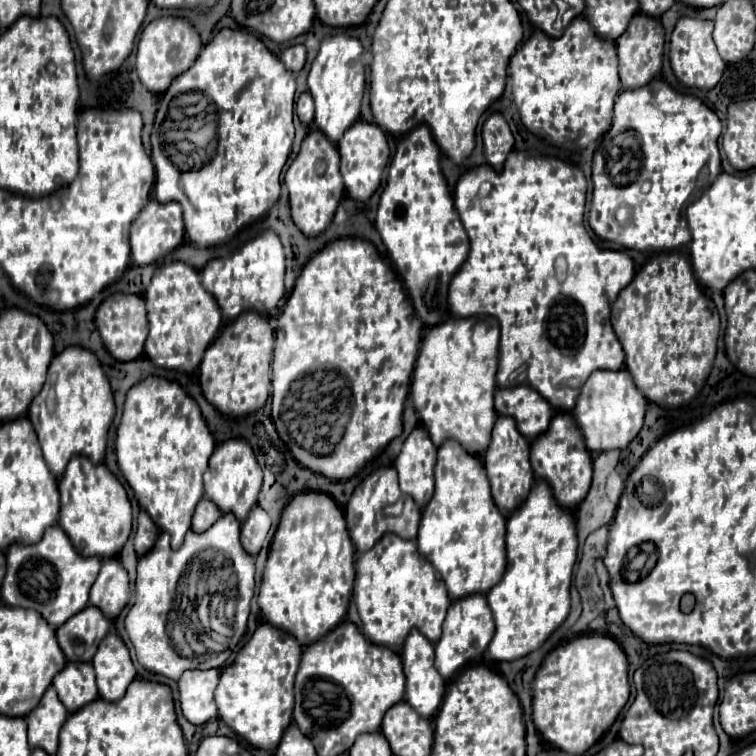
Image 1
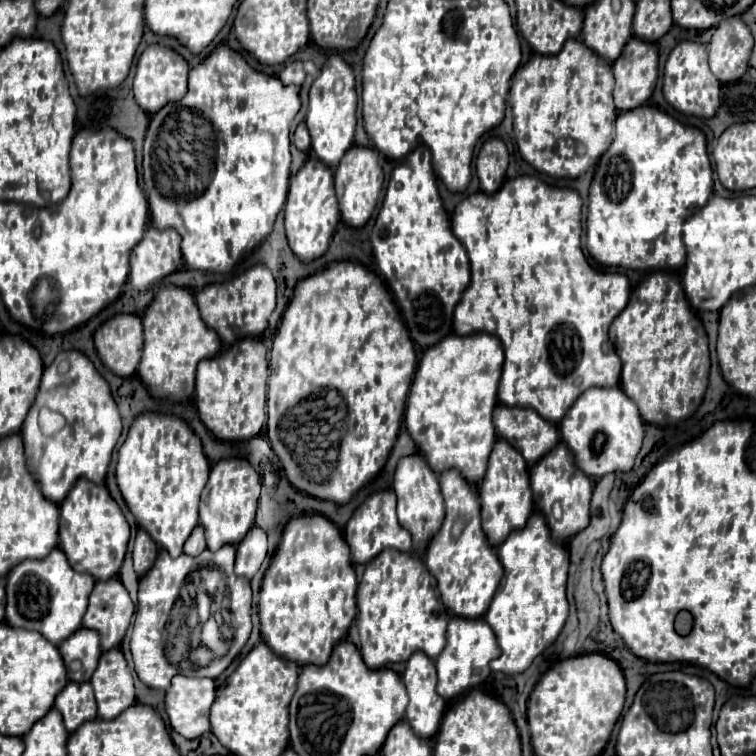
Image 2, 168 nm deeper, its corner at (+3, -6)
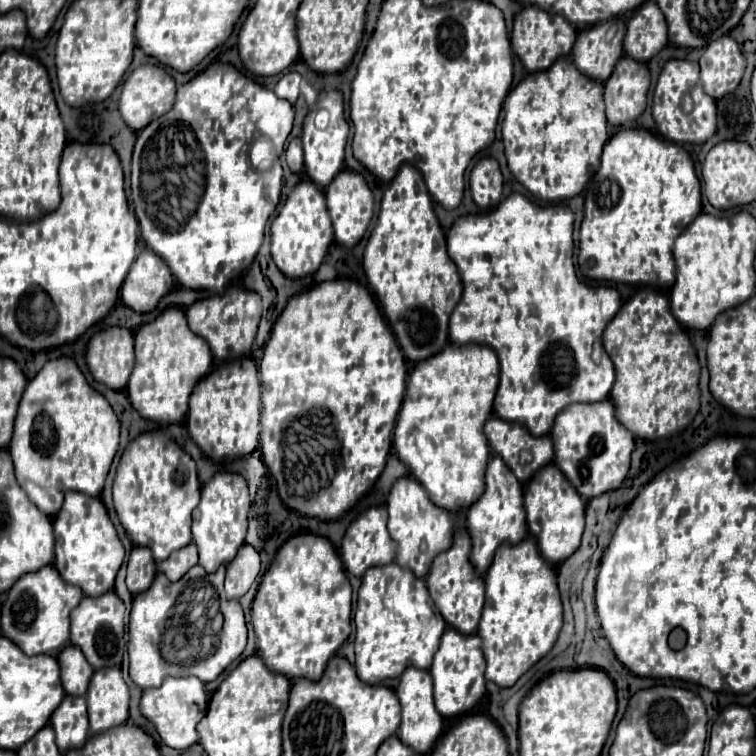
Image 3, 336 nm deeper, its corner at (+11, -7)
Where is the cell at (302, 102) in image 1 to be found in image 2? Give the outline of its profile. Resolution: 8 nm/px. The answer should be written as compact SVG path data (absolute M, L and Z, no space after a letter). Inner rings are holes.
M301 122L293 134L293 144L297 146L297 150L309 150L309 144L311 144L311 138L309 138L309 132L307 132L307 126Z

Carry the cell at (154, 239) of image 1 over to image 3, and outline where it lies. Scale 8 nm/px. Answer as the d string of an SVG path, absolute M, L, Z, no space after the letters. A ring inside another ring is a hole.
M147 247L139 253L125 283L121 287L121 299L127 307L145 313L157 307L159 299L175 285L173 273L167 263Z

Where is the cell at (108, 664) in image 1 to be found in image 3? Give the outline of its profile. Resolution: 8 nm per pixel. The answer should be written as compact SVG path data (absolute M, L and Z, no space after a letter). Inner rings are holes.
M119 667L93 673L87 689L87 711L91 725L89 731L93 731L93 735L127 721L129 689Z

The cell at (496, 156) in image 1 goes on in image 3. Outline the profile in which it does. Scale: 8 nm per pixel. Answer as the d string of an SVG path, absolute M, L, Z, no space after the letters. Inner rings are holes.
M483 157L481 161L477 161L477 165L471 169L471 175L469 175L469 189L471 189L473 201L481 209L497 207L503 191L503 175L497 159Z

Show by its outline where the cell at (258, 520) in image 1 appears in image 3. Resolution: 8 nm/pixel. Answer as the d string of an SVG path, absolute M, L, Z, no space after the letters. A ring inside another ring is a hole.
M243 545L237 551L237 559L227 563L227 577L225 577L225 593L227 599L241 599L251 583L259 573L259 551L253 545Z

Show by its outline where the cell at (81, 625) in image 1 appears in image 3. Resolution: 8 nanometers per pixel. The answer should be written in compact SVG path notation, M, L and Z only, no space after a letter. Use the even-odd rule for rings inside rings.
M69 645L59 653L57 661L61 667L63 689L69 695L85 695L89 679L93 675L93 667L85 663L85 655L81 655L81 649Z

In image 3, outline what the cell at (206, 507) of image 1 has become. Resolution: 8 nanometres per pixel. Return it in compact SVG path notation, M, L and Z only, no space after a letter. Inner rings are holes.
M189 543L189 545L185 545L183 549L173 551L173 553L169 555L169 559L165 559L165 561L159 563L157 569L163 571L171 581L177 581L177 579L181 579L181 577L189 571L189 567L193 567L193 565L197 565L197 547L195 547L195 543Z

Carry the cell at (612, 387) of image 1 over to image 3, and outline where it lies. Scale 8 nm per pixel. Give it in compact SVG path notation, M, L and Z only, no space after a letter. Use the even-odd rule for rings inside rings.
M609 399L597 403L571 403L565 407L565 411L555 419L551 439L555 445L555 465L565 473L585 501L617 489L623 483L629 471L635 437L627 427L617 423L613 403L609 403Z

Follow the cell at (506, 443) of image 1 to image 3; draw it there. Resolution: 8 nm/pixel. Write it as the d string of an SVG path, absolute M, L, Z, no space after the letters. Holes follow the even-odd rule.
M493 455L489 459L489 463L487 463L485 491L483 491L481 499L477 499L477 503L473 503L469 507L469 513L467 513L467 531L469 531L471 541L473 541L471 563L475 565L475 569L481 575L489 569L489 565L493 561L493 555L495 555L495 549L503 541L515 545L515 543L519 543L527 535L525 507L523 507L523 485L509 471L509 467L505 467L505 461L499 455Z

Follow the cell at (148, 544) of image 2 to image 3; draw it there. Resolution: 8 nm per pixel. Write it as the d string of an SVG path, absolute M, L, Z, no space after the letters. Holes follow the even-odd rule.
M133 547L127 563L127 587L133 595L149 589L153 583L153 577L157 573L155 559L149 551L149 547Z

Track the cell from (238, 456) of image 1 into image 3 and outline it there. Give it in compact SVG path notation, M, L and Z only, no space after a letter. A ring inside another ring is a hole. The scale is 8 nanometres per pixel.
M219 471L201 487L201 501L193 511L193 541L199 549L199 565L207 573L217 571L219 565L227 565L237 549L245 543L247 521L249 521L251 499L247 491L245 477L239 473Z

